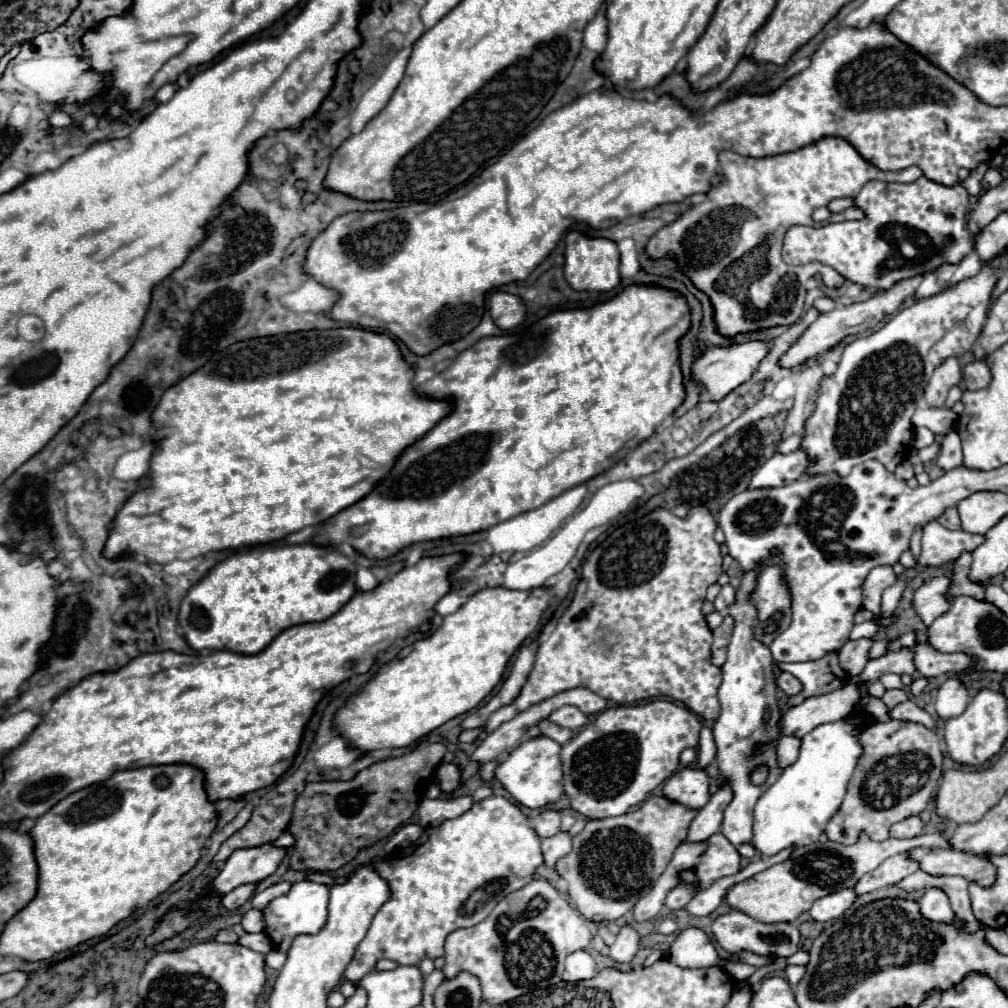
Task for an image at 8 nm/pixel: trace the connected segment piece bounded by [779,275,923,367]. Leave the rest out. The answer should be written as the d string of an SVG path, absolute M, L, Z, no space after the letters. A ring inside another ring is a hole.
M913 275L909 279L901 279L897 281L891 289L887 291L879 291L875 295L871 295L867 301L863 303L853 303L853 305L847 305L847 307L837 307L829 313L823 313L801 337L795 345L791 345L791 349L779 359L779 365L781 367L793 367L797 363L801 363L803 359L811 359L815 355L821 355L823 351L839 345L839 341L843 341L847 335L857 335L857 333L863 333L867 329L873 329L879 321L883 321L887 315L893 315L893 303L895 303L895 311L901 307L901 303L905 301L905 297L911 297L915 295L917 287L921 285L923 281L923 275Z

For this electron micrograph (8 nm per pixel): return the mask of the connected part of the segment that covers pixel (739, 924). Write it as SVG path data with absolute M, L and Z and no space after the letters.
M729 911L725 915L719 915L713 923L713 935L717 943L727 953L741 953L749 951L753 955L769 955L769 957L791 957L801 949L801 933L793 921L789 923L761 923L753 917L749 917L743 911Z

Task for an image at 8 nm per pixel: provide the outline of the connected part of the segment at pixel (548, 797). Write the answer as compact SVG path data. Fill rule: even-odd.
M545 735L523 741L497 767L495 777L497 781L501 781L501 785L511 793L511 797L519 805L525 805L529 809L541 809L551 803L557 803L563 795L563 771L561 771L559 751L561 751L561 745L557 745L553 739Z

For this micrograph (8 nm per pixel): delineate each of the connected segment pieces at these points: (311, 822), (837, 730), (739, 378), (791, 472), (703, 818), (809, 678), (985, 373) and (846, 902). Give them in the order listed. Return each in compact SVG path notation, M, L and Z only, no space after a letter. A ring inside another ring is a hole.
M441 743L423 745L411 753L405 753L403 757L373 763L371 767L357 773L351 781L307 783L305 791L295 801L293 817L291 817L291 823L287 827L287 831L295 837L295 845L293 845L293 853L291 853L291 869L295 869L295 871L319 871L319 873L337 871L345 863L353 861L361 849L371 847L379 839L389 837L397 825L407 823L411 819L411 815L415 813L415 809L417 809L417 805L425 793L425 781L435 779L445 751L447 751L447 747Z
M857 713L837 723L819 725L801 739L799 759L785 767L779 781L771 785L755 805L751 845L761 855L775 855L785 847L803 847L819 839L819 833L845 797L847 783L861 755L857 737L865 723L867 717Z
M745 341L745 343L731 343L725 347L711 347L703 357L699 357L693 363L693 379L703 385L707 397L719 401L727 393L737 389L741 383L749 381L767 353L769 353L767 341Z
M797 449L793 453L775 453L757 473L755 479L751 479L749 487L781 487L795 479L805 477L809 471L809 457L803 449Z
M727 785L719 787L719 791L715 795L711 795L707 807L703 807L703 811L699 811L697 817L693 819L685 841L687 843L701 843L701 841L709 839L711 835L715 835L721 829L723 811L729 801L731 801L729 787Z
M827 653L821 659L809 661L807 665L779 665L783 671L795 675L803 683L803 691L799 695L789 697L789 705L799 705L813 695L825 695L843 687L847 681L847 673L841 669L837 661L837 653Z
M971 361L963 367L963 379L969 391L977 391L991 383L991 371L985 361Z
M843 889L843 891L837 891L833 895L827 895L827 897L821 897L813 903L813 907L809 909L809 915L813 921L819 921L819 923L827 923L831 919L837 919L841 917L857 899L857 893L853 889Z

